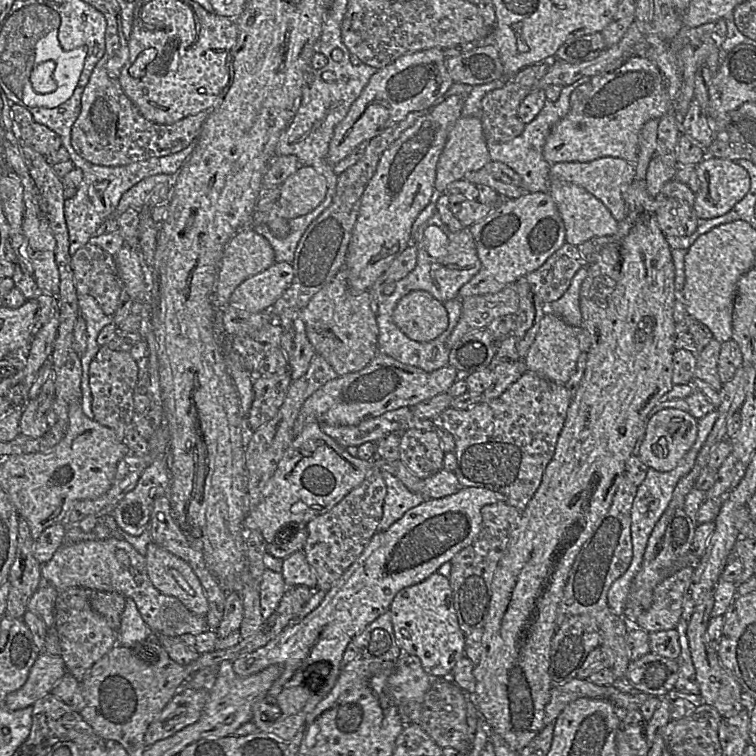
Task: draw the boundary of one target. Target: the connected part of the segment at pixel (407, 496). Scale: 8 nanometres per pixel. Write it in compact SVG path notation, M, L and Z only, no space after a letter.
M382 471L386 485L386 495L383 501L383 514L378 524L377 532L387 530L399 520L406 511L424 502L421 494L410 491L403 482L387 471Z

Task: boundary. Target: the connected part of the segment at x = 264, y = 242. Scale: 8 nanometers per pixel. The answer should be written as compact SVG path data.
M246 227L236 233L226 245L218 271L212 305L214 308L224 308L234 290L246 279L266 270L275 262L275 253L269 241L252 227Z

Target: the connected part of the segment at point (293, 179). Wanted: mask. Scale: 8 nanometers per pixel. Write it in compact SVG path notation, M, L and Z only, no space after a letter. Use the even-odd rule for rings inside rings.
M300 165L280 186L277 204L287 219L305 215L325 198L327 180L312 166Z

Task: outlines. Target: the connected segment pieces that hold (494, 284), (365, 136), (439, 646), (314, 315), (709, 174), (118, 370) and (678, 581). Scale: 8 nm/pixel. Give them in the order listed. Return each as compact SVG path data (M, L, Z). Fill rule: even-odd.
M524 192L518 198L507 198L485 218L468 228L474 239L481 267L479 271L460 288L457 296L460 300L473 295L497 293L506 286L514 284L520 277L538 269L566 242L566 231L563 220L549 192Z
M439 48L402 55L378 69L351 105L346 117L334 129L329 143L328 162L337 164L361 142L370 141L410 112L429 110L446 95L453 83L446 66L446 56Z
M437 572L415 585L403 588L394 597L389 607L395 638L402 655L415 655L421 660L422 667L427 674L436 677L450 677L457 661L465 656L465 637L460 629L453 603L452 588L448 577Z
M344 268L311 298L301 314L307 338L316 354L321 355L339 376L363 369L378 353L379 329L370 294L368 291L353 293L348 287Z
M706 156L695 165L699 189L695 193L694 210L699 219L712 219L728 213L750 189L748 172L735 161Z
M103 345L89 367L89 386L92 395L93 419L112 429L117 437L125 440L125 430L133 416L133 393L138 381L138 366L129 352L114 351Z
M686 566L676 572L670 573L654 588L650 608L637 617L634 625L630 626L639 627L648 633L675 629L681 616L684 595L692 574L692 566Z

